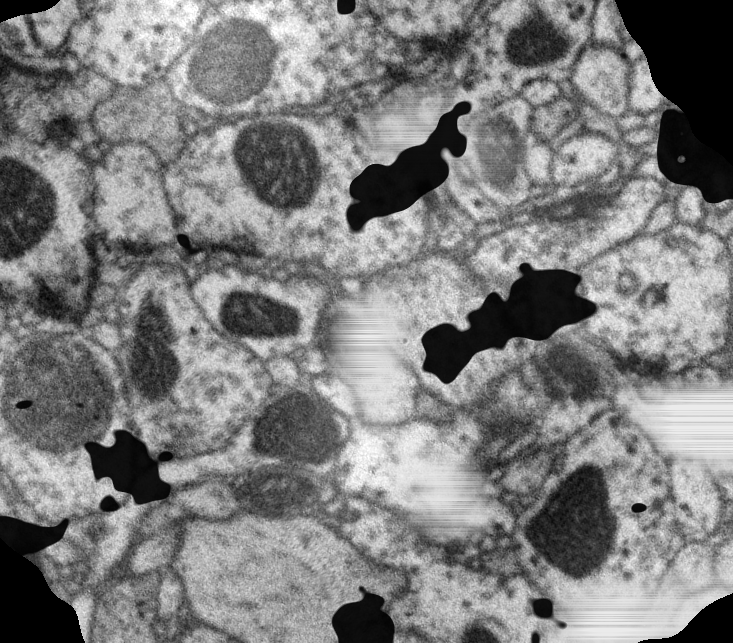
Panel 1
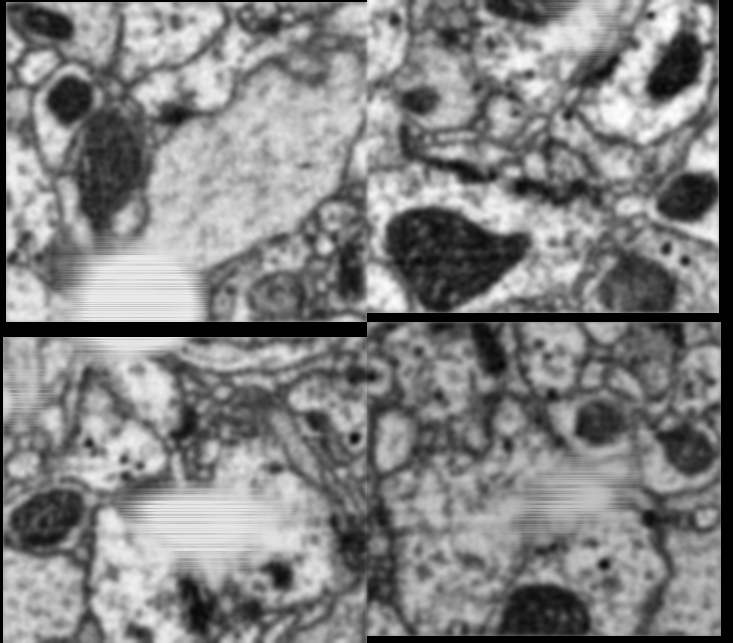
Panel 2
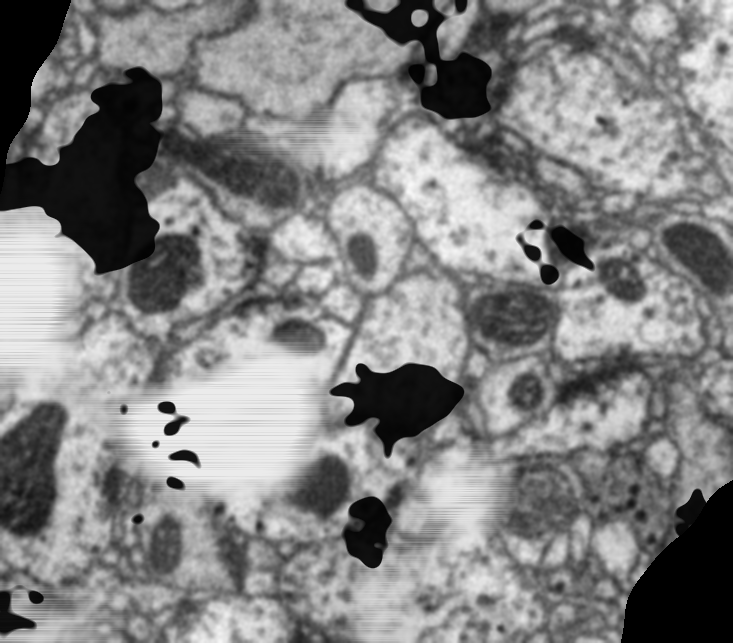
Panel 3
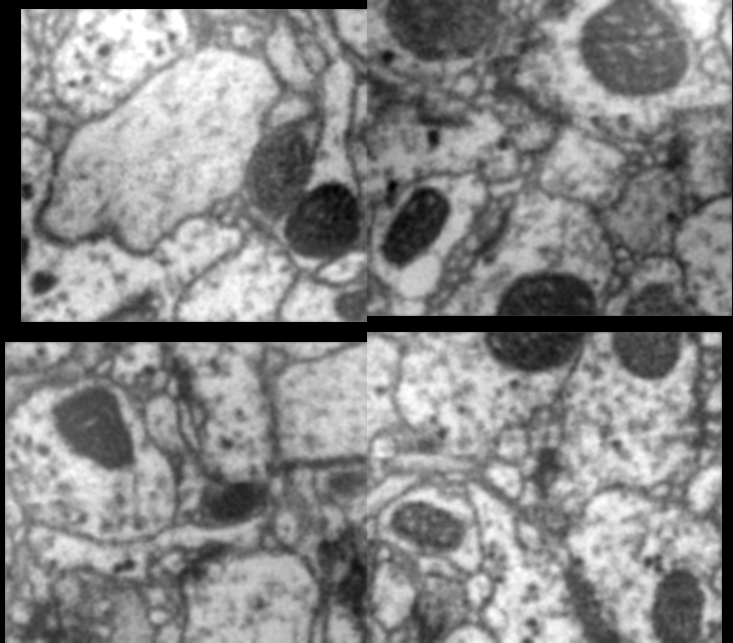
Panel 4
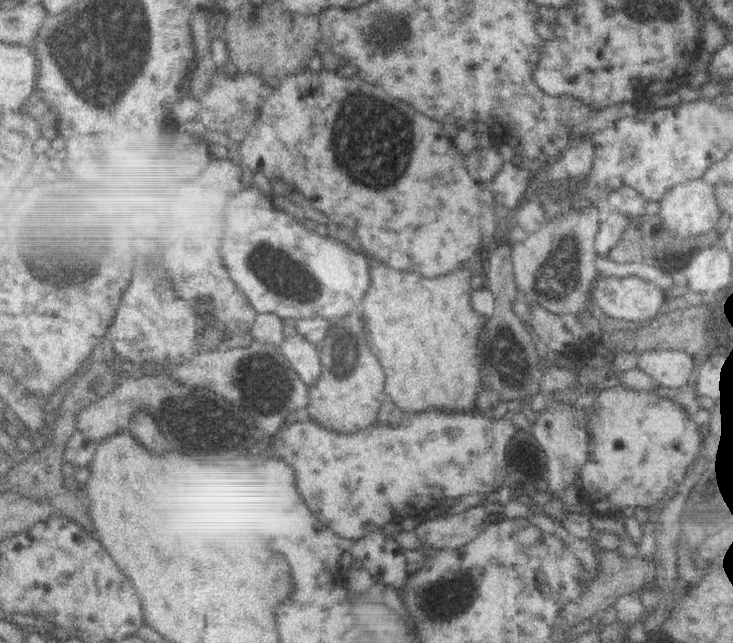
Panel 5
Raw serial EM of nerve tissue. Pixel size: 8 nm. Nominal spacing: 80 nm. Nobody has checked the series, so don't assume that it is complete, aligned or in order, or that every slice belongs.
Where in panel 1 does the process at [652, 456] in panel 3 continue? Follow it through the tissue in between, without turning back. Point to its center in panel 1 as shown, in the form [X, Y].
[648, 88]

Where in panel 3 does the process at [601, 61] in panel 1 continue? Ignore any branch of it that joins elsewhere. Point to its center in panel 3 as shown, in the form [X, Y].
[615, 544]

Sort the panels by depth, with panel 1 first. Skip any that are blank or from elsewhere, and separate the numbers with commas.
1, 4, 5, 2, 3

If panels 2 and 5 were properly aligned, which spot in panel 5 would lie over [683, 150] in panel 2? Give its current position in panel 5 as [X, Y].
[208, 287]

